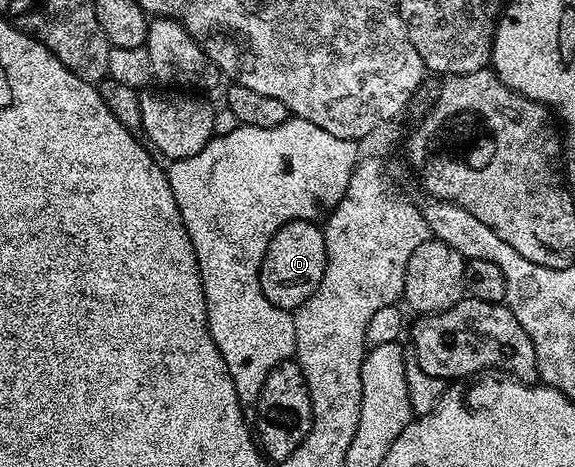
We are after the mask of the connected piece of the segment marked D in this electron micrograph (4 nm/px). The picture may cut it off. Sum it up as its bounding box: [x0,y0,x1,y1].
[260,221,325,311]

